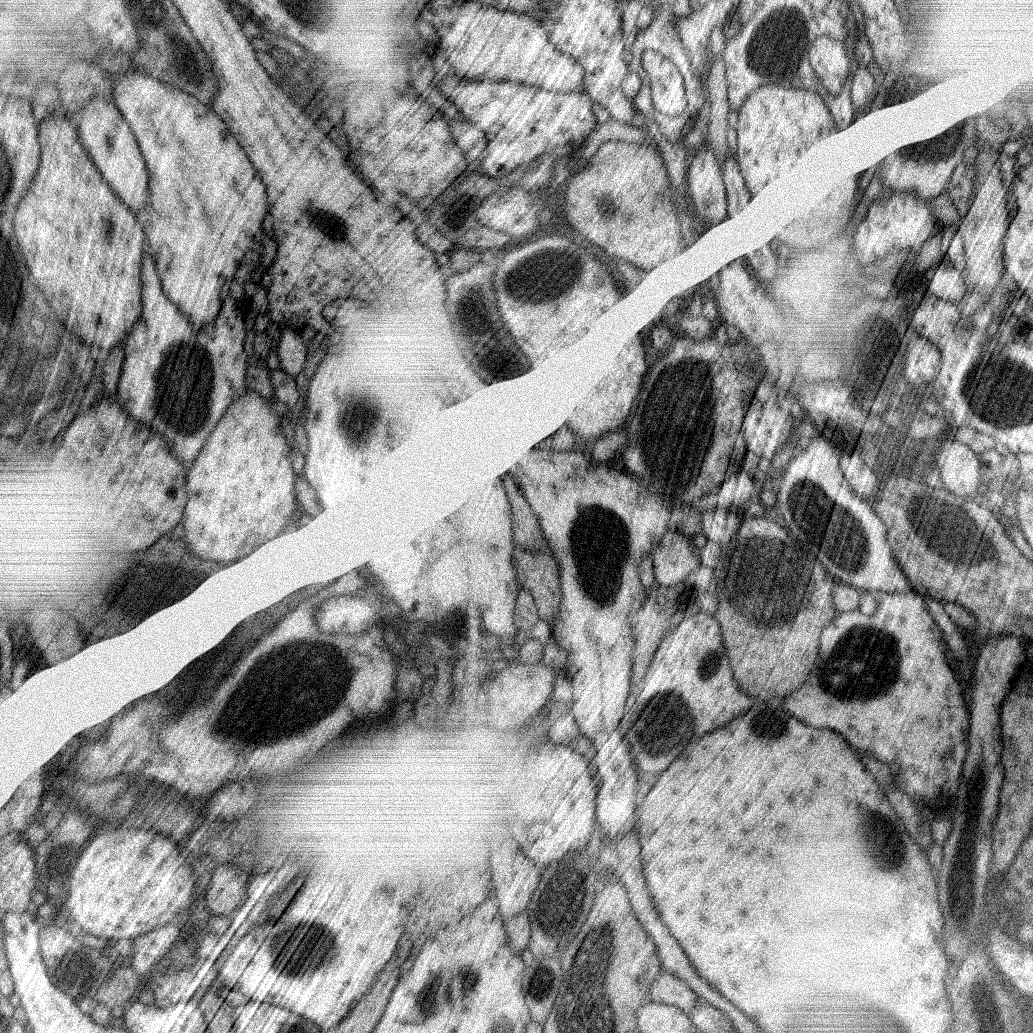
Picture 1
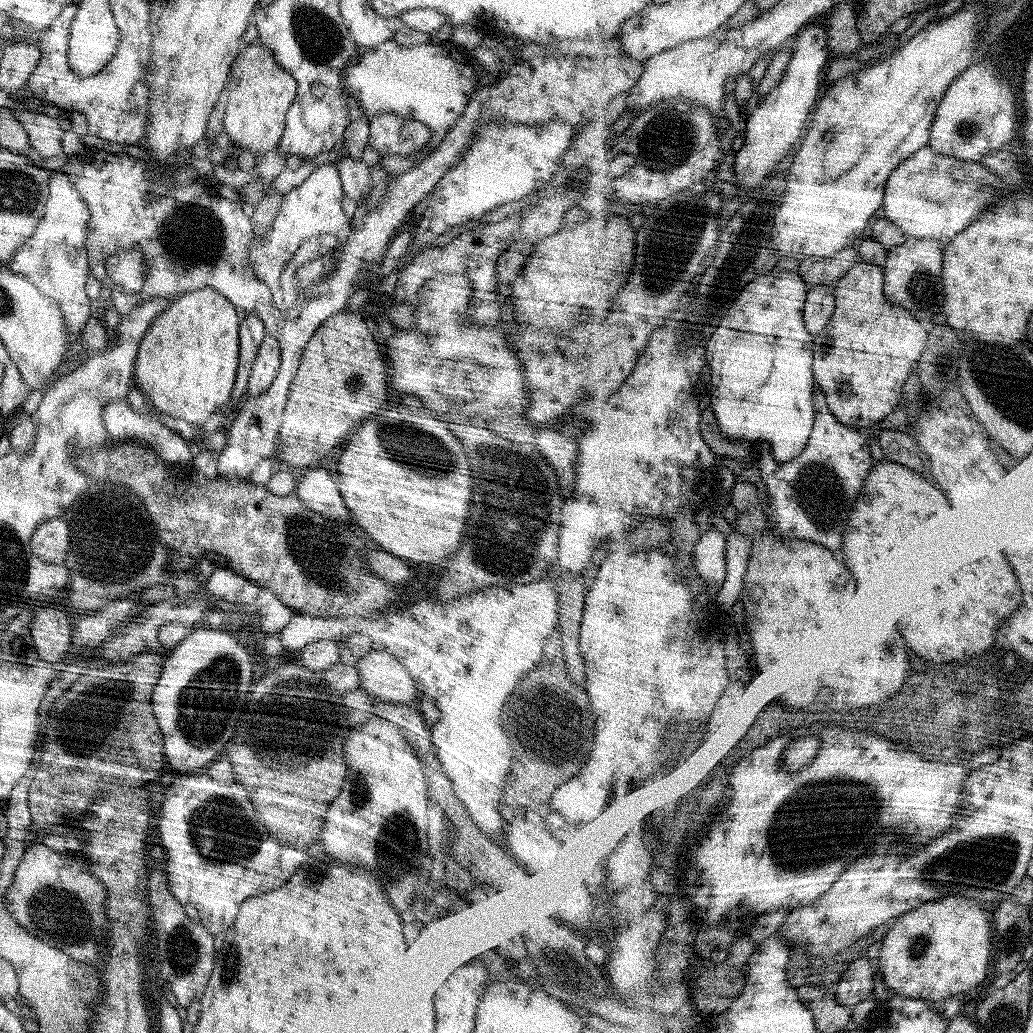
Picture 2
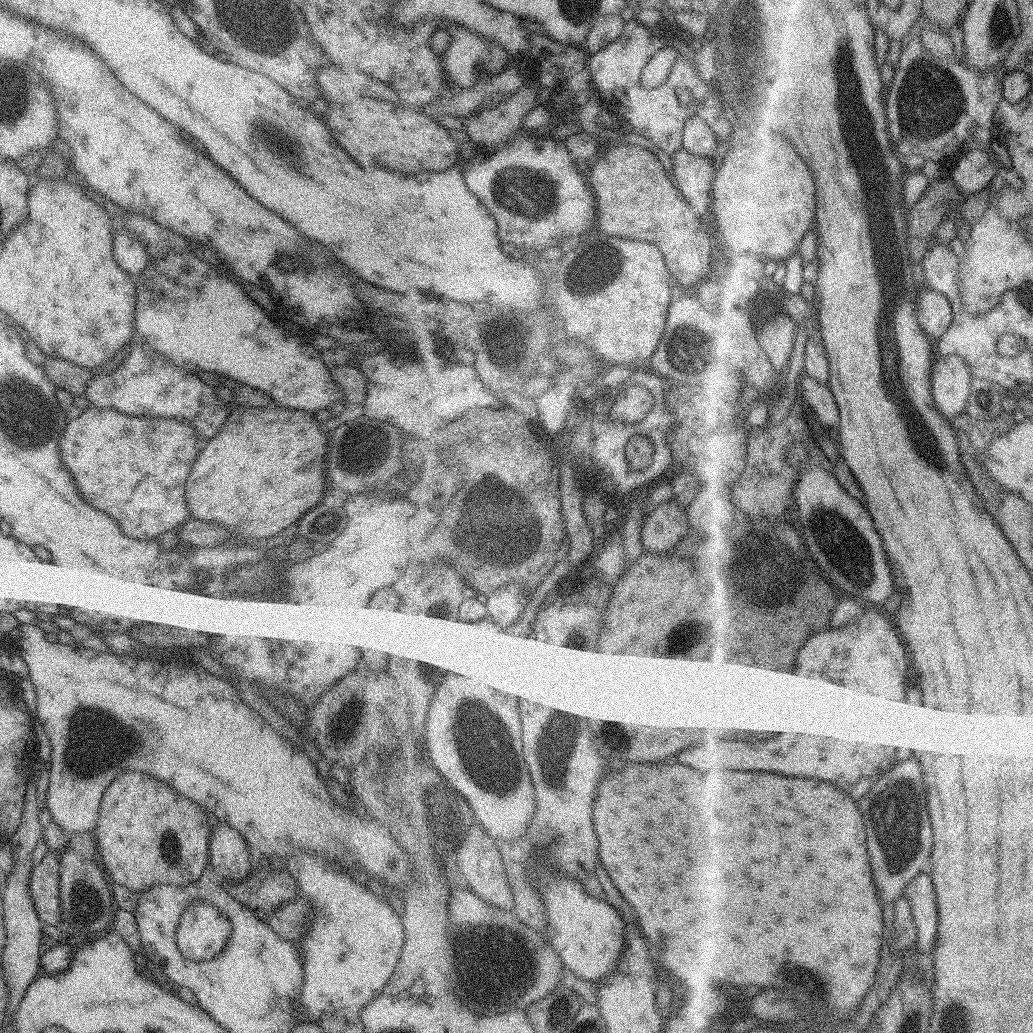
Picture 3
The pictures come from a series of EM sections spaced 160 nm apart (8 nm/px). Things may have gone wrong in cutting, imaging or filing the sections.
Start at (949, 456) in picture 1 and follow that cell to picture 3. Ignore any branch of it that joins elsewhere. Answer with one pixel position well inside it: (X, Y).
(952, 377)

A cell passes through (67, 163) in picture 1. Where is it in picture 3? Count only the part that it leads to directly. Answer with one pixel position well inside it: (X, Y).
(56, 279)

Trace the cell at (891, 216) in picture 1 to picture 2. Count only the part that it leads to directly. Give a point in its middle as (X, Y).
(118, 422)

